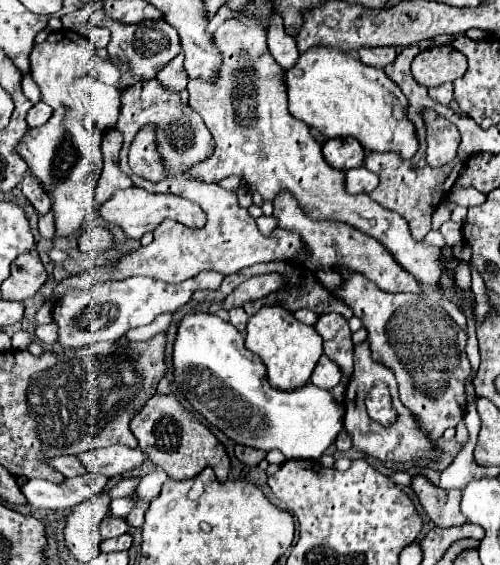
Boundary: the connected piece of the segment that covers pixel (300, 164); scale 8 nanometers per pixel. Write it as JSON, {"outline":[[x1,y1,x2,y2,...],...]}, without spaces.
{"outline":[[231,19,229,23,223,23,213,35,215,35,217,47,221,47,221,53,225,55,223,65,221,65,221,75,219,75,217,83,189,81,187,89,189,89,189,105,193,105,193,109,203,117,217,147,215,147,215,153,207,161,199,163,193,169,193,175,205,183,217,183,225,177,235,175,235,177,243,179,247,185,249,183,255,185,259,189,259,193,263,195,263,199,269,199,269,201,273,201,277,191,289,189,297,197,297,201,301,203,301,209,309,217,341,219,341,221,353,225,355,229,375,237,379,243,385,245,385,249,395,257,395,261,417,279,419,289,423,293,433,293,433,291,443,293,443,289,441,289,443,269,447,267,449,275,455,277,455,267,459,265,459,261,455,257,443,259,443,253,439,247,433,247,427,243,417,243,411,237,407,221,399,213,393,213,393,211,381,207,365,193,349,195,345,191,345,171,339,171,339,169,333,169,327,165,327,161,323,159,323,153,321,153,321,145,313,139,313,135,309,133,309,127,305,127,305,123,301,123,299,119,293,119,293,115,289,115,289,111,287,111,283,69,281,69,281,65,277,65,277,61,271,57,271,53,267,49,267,43,265,43,267,31,259,23,253,23,253,21,241,23,237,19]]}

